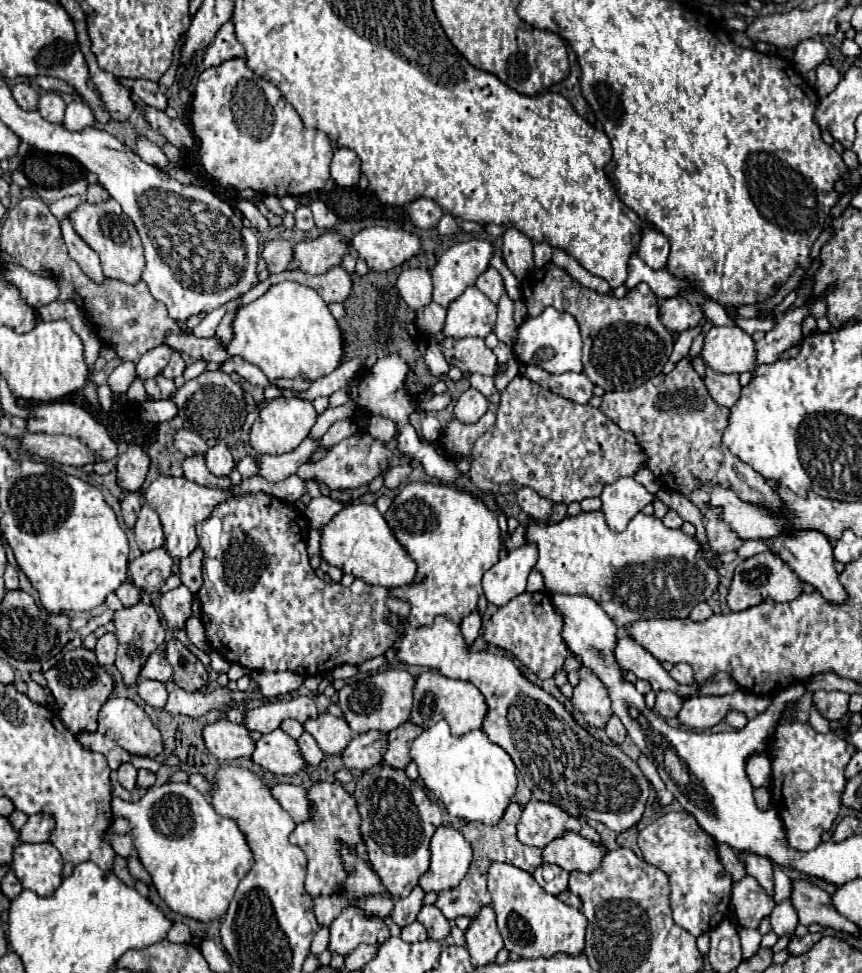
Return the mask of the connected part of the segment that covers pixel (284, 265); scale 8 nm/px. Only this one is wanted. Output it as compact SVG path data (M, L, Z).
M284 239L266 243L266 247L262 249L262 257L268 265L268 271L270 273L286 271L292 263L292 249L294 249L294 245L290 241L284 241Z

